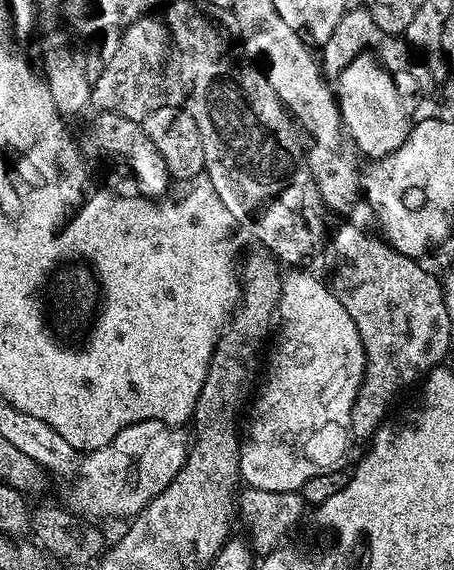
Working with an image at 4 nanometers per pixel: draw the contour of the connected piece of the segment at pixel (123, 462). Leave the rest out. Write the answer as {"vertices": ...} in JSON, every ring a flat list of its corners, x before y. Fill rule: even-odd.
{"vertices":[[146,419,120,429,120,433,110,437,108,445,83,454,76,468,69,506,98,521,126,521,141,513,157,495,168,489,168,485,172,485,172,477,176,477,184,465,191,440,182,429,158,419]]}

